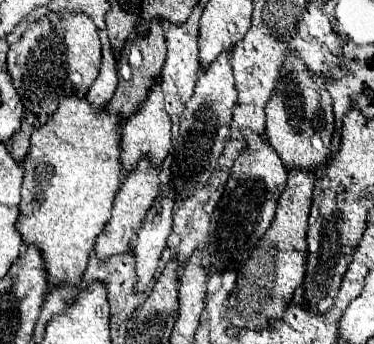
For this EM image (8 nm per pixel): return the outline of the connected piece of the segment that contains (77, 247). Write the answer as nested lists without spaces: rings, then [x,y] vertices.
[[[67,95],[59,101],[57,111],[45,121],[45,125],[33,129],[31,147],[25,157],[25,179],[23,179],[23,199],[21,199],[21,217],[17,229],[25,243],[35,243],[47,267],[47,277],[51,285],[73,283],[79,285],[83,271],[87,267],[89,253],[95,247],[97,235],[103,231],[103,225],[111,217],[111,207],[115,193],[123,181],[121,169],[121,119],[119,115],[107,113],[105,107],[93,109],[85,97]]]

